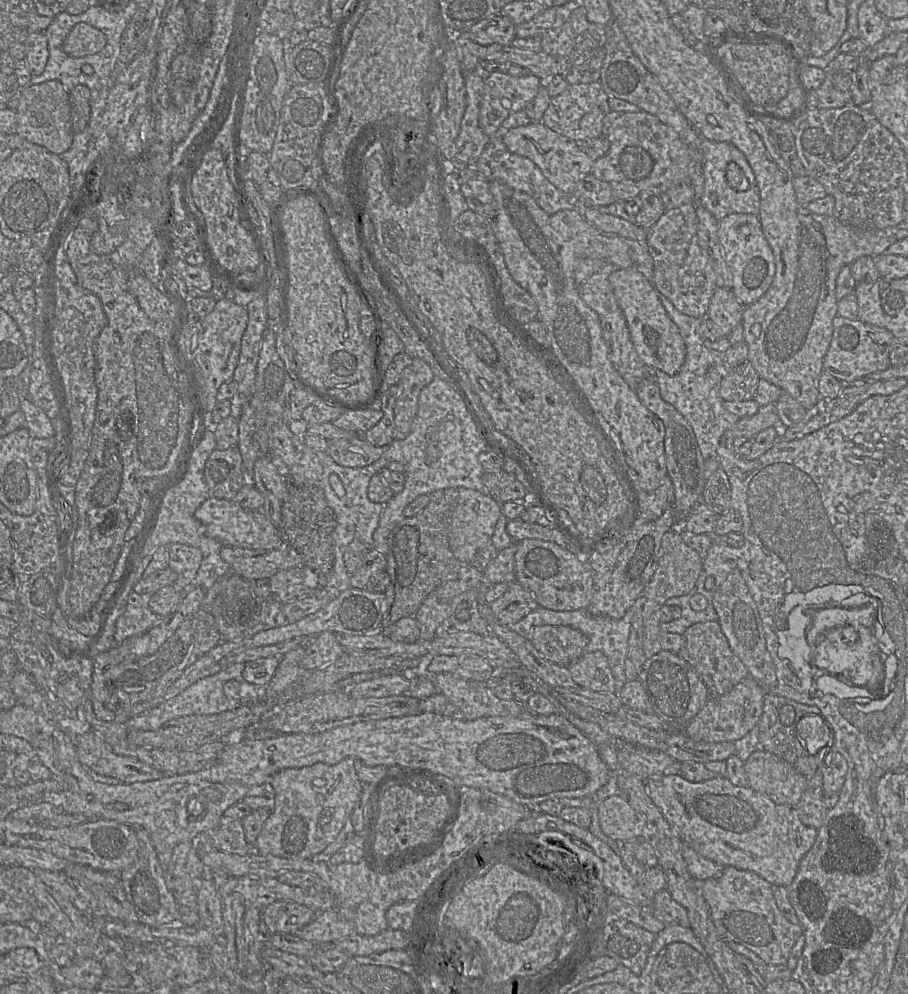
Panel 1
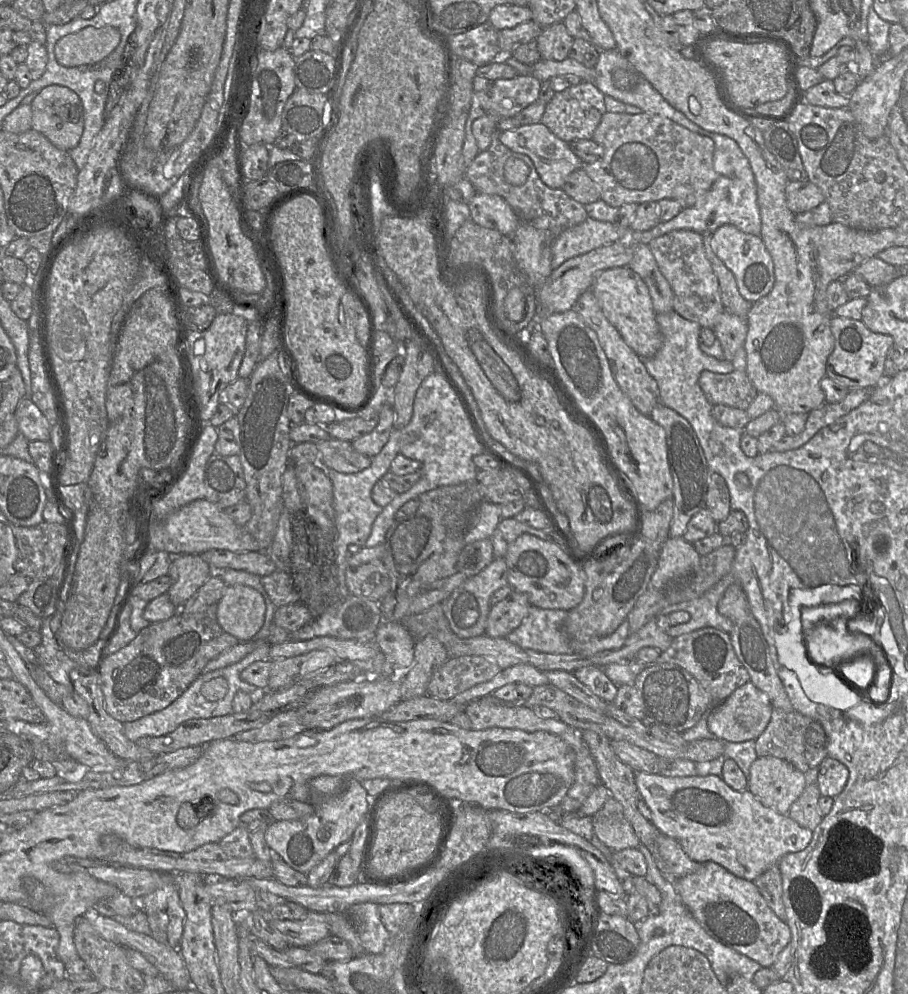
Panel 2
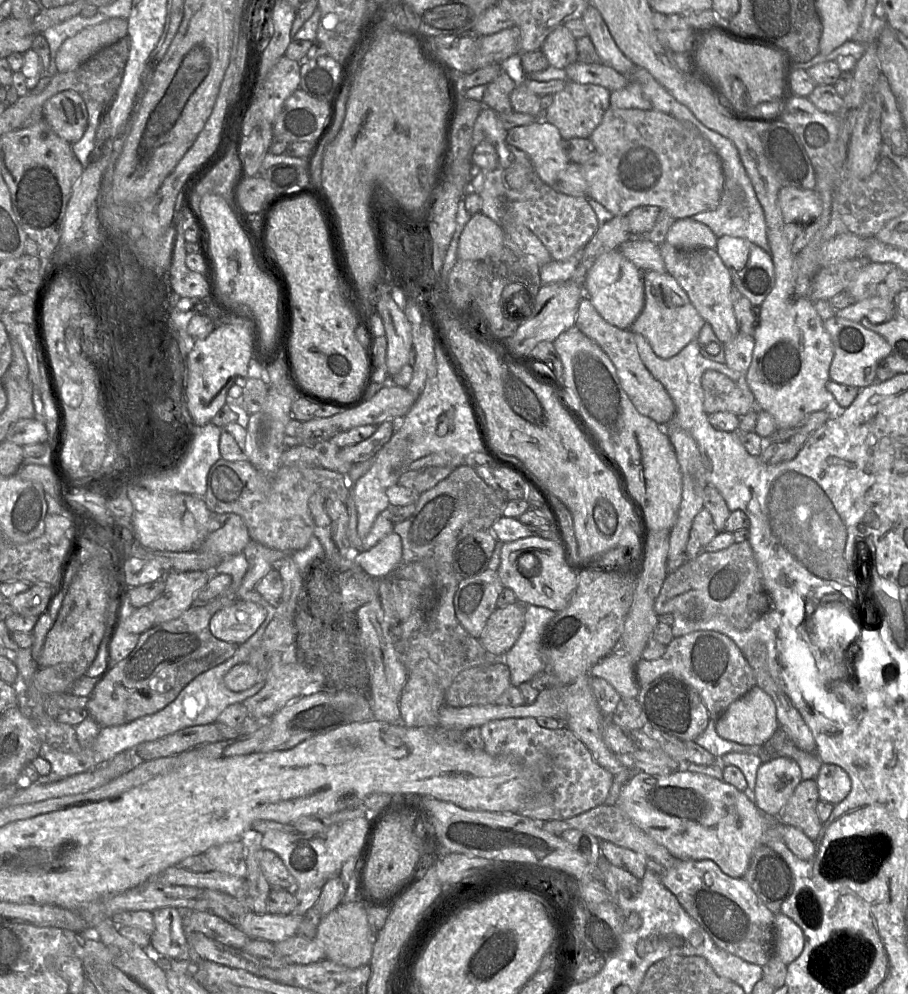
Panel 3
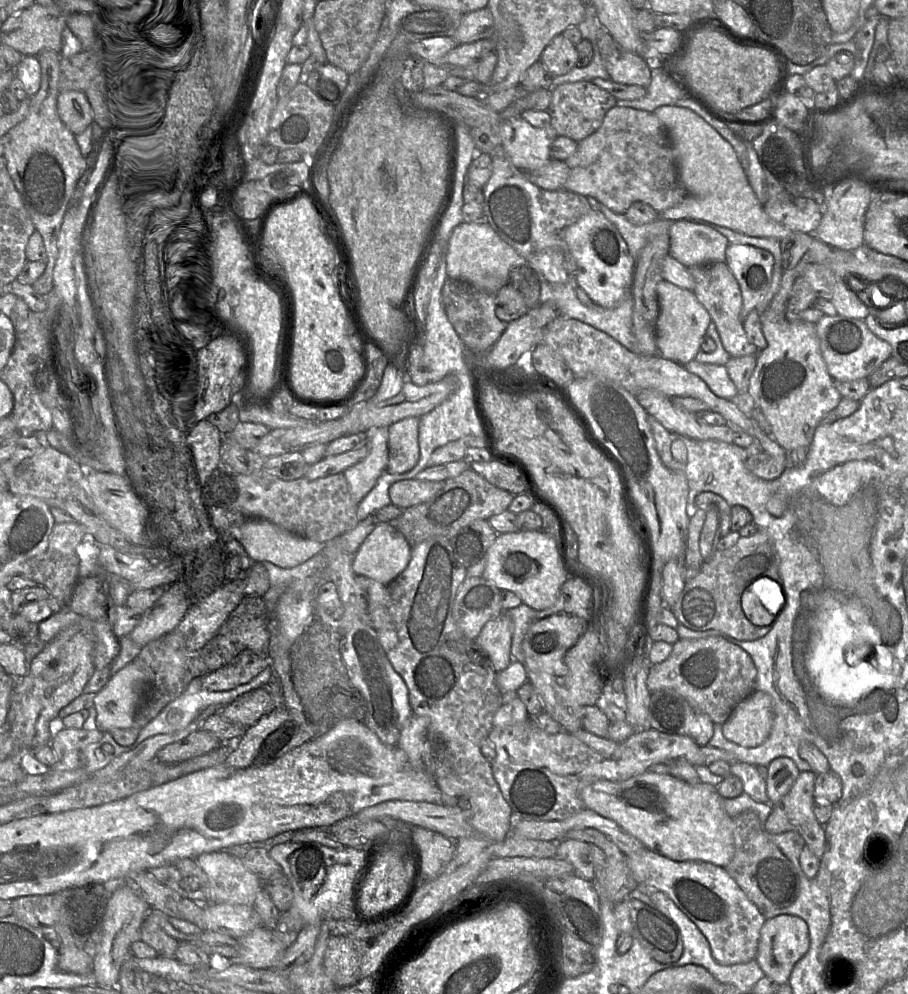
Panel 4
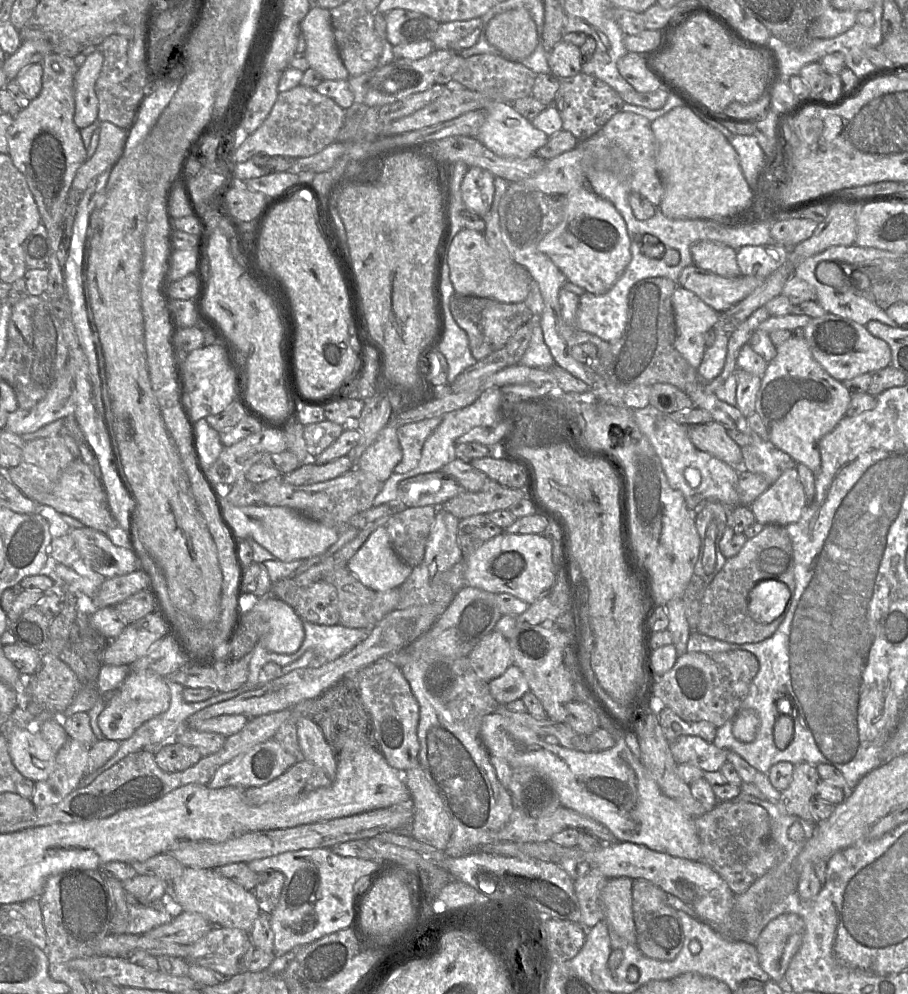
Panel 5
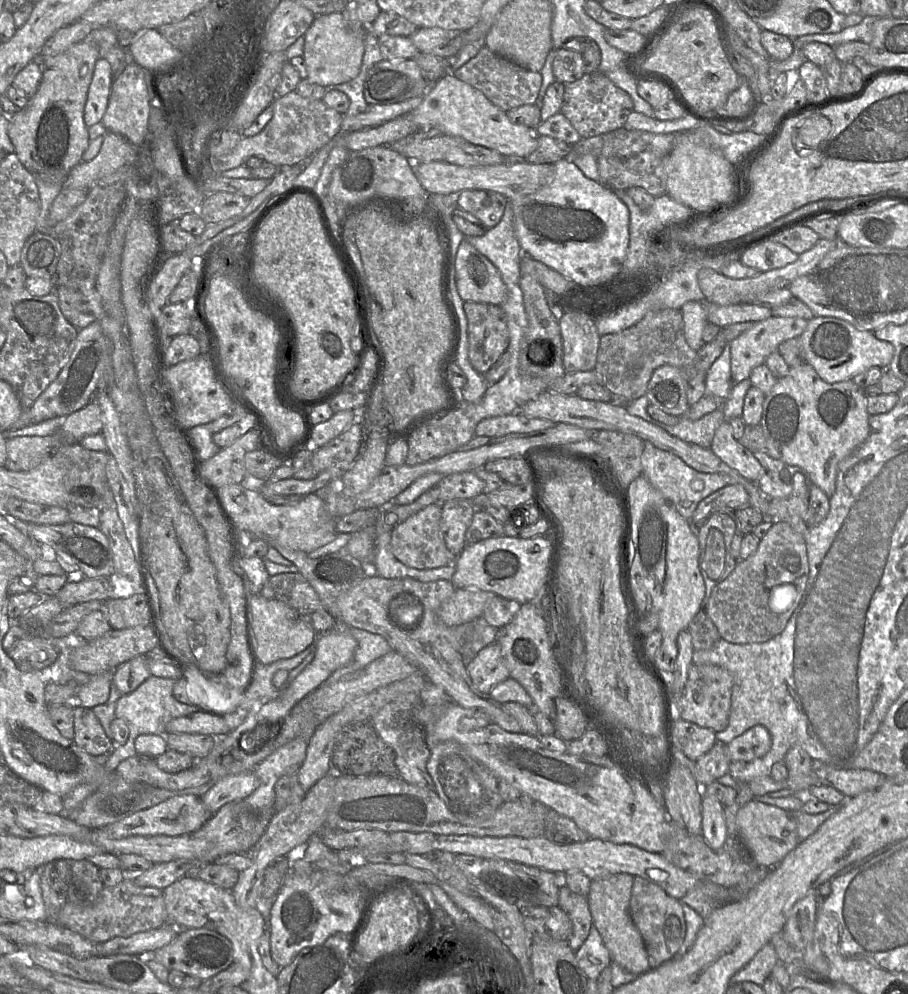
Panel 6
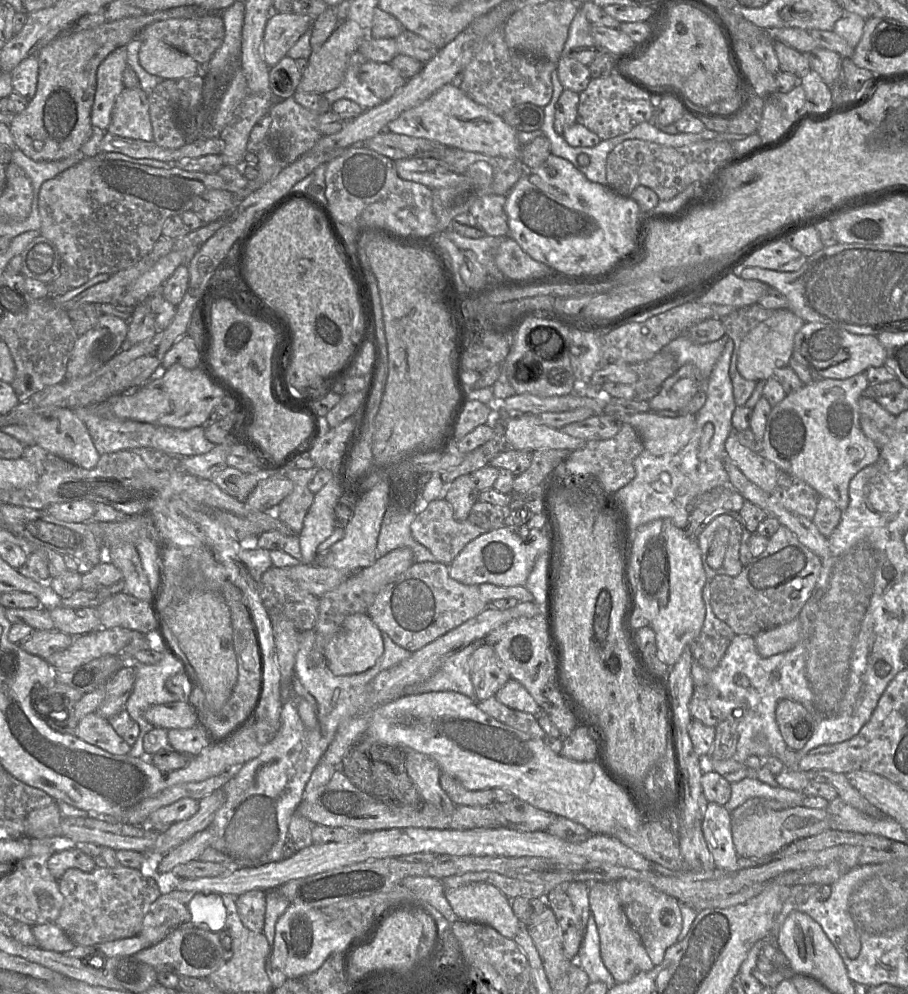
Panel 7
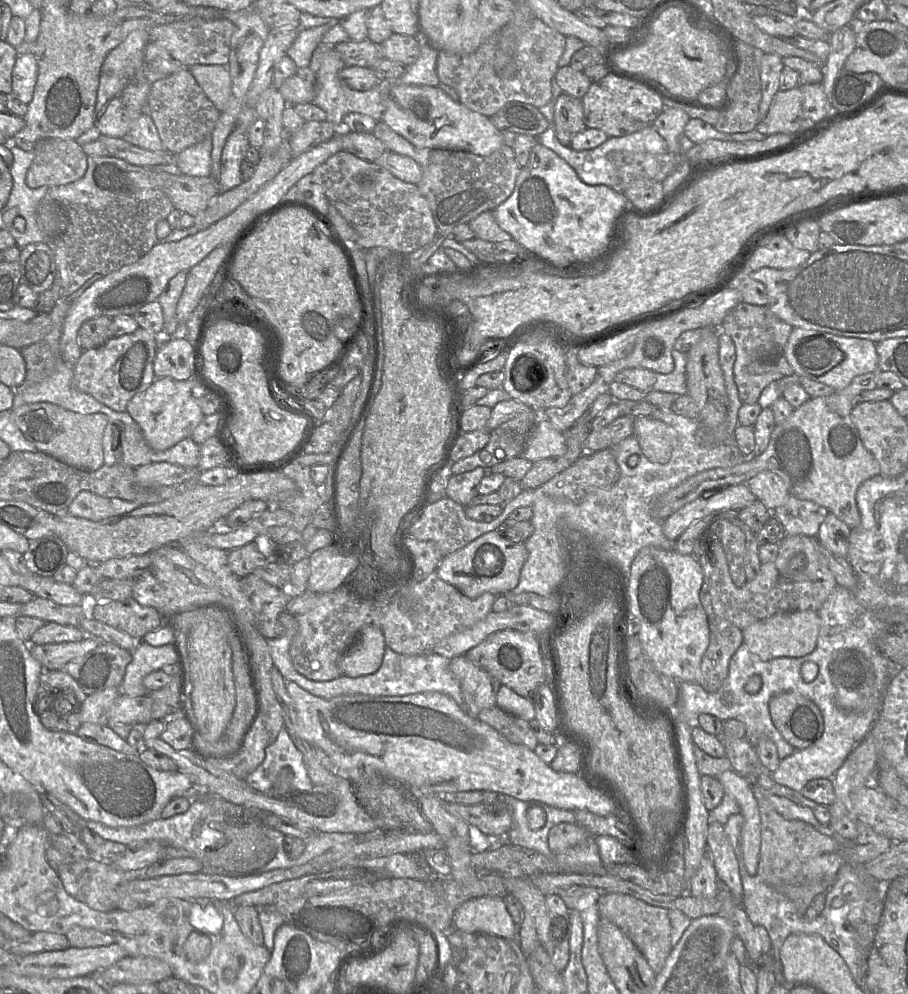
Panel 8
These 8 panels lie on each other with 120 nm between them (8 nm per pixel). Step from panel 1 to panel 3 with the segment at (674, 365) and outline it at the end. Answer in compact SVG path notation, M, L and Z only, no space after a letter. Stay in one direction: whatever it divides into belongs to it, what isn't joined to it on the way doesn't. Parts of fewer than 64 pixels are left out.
M619 249L608 251L595 260L587 273L584 292L598 313L621 329L630 329L645 305L643 273Z

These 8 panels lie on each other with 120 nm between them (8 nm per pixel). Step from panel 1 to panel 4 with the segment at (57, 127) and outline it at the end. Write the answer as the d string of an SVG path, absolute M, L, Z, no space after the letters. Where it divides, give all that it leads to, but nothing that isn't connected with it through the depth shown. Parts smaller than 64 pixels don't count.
M79 90L60 92L57 99L58 114L66 127L74 134L81 134L94 120L87 96Z

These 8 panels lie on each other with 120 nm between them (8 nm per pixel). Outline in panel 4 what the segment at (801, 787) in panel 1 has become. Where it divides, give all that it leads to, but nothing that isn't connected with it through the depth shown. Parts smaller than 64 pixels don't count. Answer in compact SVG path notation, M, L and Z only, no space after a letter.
M778 757L768 766L766 791L771 804L779 802L792 788L799 776L795 762L787 757Z

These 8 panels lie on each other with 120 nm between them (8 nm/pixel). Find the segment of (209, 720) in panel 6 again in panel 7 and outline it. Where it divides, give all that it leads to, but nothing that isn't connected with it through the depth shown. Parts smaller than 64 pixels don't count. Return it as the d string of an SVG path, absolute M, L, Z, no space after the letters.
M175 701L151 706L145 712L146 720L155 727L170 729L192 728L198 725L193 707L186 701Z

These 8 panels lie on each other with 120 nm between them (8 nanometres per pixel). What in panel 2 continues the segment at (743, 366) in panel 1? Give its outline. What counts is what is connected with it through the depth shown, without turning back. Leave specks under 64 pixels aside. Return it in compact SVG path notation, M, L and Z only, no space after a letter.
M736 369L729 374L704 370L699 385L712 406L721 404L747 410L758 394L746 371Z

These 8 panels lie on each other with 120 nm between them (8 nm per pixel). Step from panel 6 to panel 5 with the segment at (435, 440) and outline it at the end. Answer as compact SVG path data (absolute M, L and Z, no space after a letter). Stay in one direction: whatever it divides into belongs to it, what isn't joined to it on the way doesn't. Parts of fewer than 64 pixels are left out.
M432 417L403 424L397 428L396 433L402 451L402 458L395 466L394 473L404 474L417 467L424 442L440 424L441 420L442 417Z

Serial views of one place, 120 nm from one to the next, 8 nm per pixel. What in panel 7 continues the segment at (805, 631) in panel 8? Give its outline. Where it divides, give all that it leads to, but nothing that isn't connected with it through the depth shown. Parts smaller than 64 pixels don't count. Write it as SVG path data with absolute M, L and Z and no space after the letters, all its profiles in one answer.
M798 618L765 630L755 637L758 653L768 658L793 649L801 640L801 623Z

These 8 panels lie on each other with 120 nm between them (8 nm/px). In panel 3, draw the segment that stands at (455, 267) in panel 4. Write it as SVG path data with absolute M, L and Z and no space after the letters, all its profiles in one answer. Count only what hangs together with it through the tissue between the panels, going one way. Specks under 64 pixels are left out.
M479 212L471 215L459 238L457 258L481 261L490 259L509 245L504 230Z

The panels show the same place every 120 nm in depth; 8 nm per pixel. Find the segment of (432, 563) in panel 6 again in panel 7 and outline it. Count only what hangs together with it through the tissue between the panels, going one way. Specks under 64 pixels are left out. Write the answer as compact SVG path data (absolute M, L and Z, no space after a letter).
M437 499L421 505L415 514L410 524L413 538L430 551L435 561L442 564L449 565L469 542L488 532L488 530L473 525L468 519L456 520L451 505L445 499Z

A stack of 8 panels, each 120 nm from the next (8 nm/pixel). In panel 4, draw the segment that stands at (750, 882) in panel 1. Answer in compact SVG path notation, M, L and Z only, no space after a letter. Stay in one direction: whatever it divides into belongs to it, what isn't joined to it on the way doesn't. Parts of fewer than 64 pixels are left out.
M646 847L626 855L626 858L631 874L638 884L653 886L667 894L697 925L708 939L712 955L718 963L732 965L756 960L760 932L766 918L723 867L702 861L675 861Z

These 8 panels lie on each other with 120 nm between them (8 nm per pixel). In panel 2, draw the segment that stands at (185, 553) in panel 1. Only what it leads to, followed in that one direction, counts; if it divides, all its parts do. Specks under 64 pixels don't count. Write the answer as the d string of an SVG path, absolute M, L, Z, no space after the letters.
M184 554L171 556L167 575L171 579L167 595L178 609L211 576L211 569L200 554Z

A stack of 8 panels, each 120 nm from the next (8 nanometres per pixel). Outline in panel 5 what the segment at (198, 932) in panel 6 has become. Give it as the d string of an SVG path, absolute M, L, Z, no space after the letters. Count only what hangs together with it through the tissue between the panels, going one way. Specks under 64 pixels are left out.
M213 927L190 944L188 962L230 978L242 971L240 959L252 948L250 934L236 928Z

